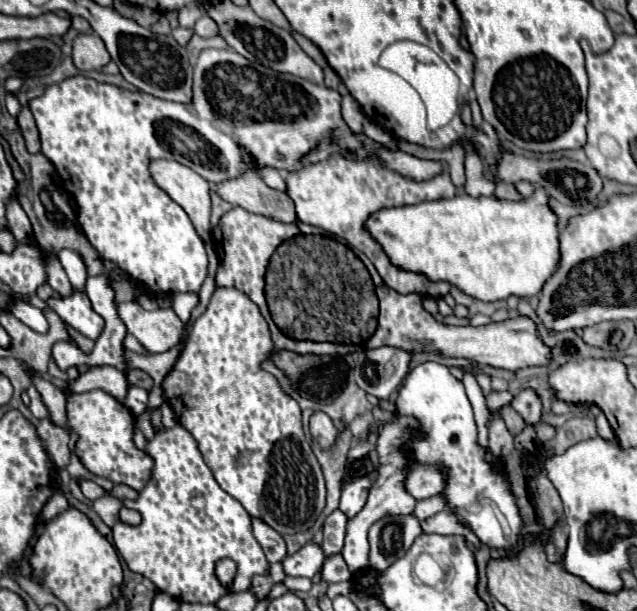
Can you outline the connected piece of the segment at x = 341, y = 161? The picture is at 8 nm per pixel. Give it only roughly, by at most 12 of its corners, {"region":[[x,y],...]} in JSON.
{"region":[[334,153],[286,175],[298,219],[346,239],[398,293],[446,281],[396,267],[366,229],[388,207],[450,199],[450,173],[412,181]]}

